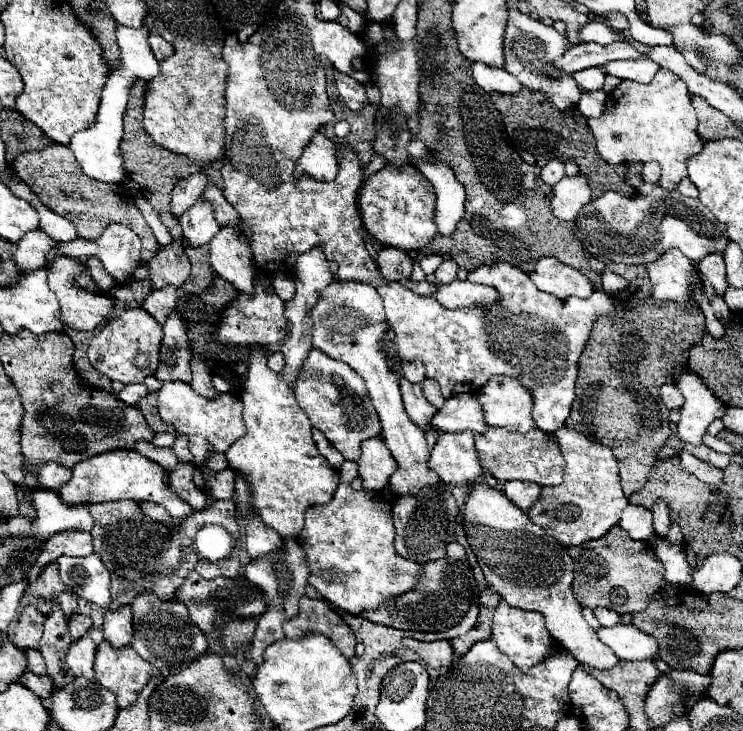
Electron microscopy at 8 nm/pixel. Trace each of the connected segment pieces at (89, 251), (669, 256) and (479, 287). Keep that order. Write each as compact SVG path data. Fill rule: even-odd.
M110 224L100 238L96 240L84 240L84 238L76 238L70 242L64 242L58 246L60 252L64 252L66 256L74 256L74 258L90 258L96 256L106 272L118 282L118 286L122 284L130 284L130 282L142 282L150 278L150 268L148 264L142 264L140 260L140 238L134 236L134 232L128 232L126 226L122 224Z
M668 250L656 262L650 262L648 274L652 280L652 298L658 302L676 302L684 306L694 296L692 280L694 266L680 250Z
M454 280L450 284L436 284L438 290L434 298L454 310L454 308L466 308L466 306L486 306L490 308L492 304L498 302L498 292L490 286L484 284L472 284L468 280Z

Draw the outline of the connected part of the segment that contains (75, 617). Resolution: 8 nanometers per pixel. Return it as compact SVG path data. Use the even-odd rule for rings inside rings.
M72 614L68 618L68 630L70 630L70 636L74 640L84 636L88 632L88 628L92 628L92 620L88 616L84 616L84 614Z

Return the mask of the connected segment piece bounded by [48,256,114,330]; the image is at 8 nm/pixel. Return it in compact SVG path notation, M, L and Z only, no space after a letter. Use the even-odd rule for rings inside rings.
M62 256L62 258L58 258L58 260L50 266L50 270L48 270L48 284L50 284L50 288L56 292L56 296L58 296L58 300L60 300L64 328L94 330L100 322L104 322L104 318L106 318L108 314L112 314L114 304L110 302L108 296L86 292L86 290L82 290L82 288L74 282L74 274L78 274L82 268L84 268L82 264L76 264L72 258Z

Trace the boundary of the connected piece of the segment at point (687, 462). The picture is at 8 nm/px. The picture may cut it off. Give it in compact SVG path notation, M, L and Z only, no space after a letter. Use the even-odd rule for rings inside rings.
M686 450L680 452L680 460L682 460L682 468L688 470L690 474L694 474L698 480L702 480L706 484L712 484L712 486L722 484L723 470L718 470L716 466L712 466L704 460L698 460L696 456L688 454Z

